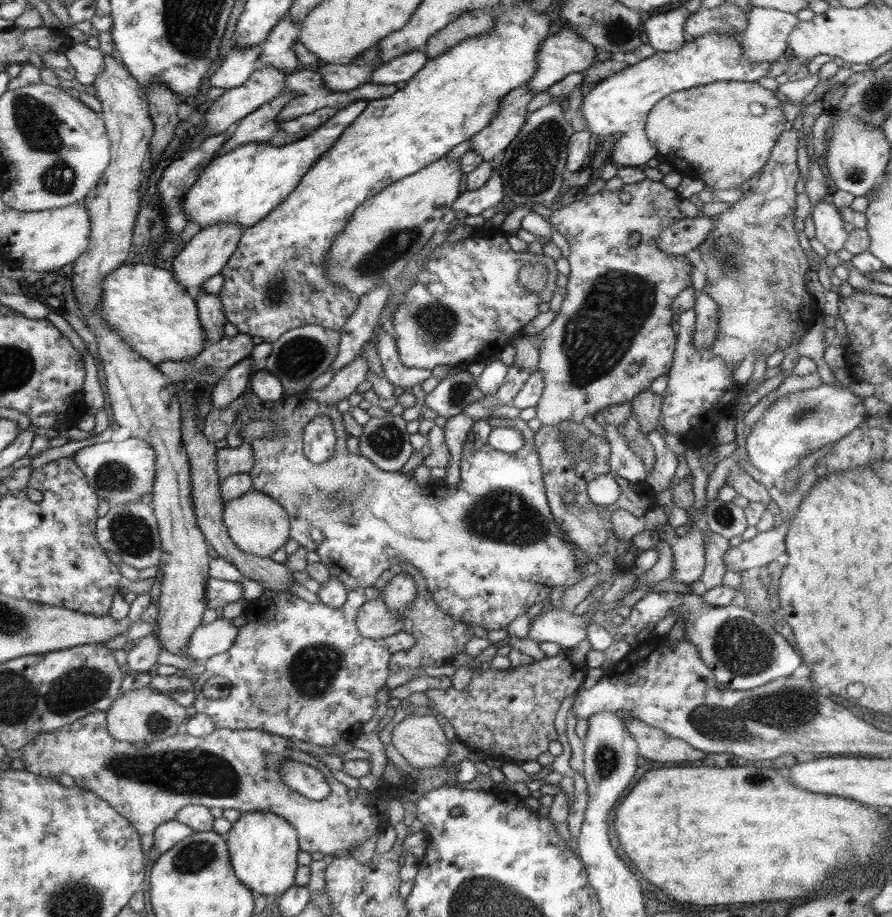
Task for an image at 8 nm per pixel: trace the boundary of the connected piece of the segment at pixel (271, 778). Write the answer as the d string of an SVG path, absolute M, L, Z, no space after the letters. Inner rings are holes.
M95 711L72 725L34 739L20 751L26 770L54 779L60 774L68 774L80 788L92 791L111 804L135 825L145 853L155 842L154 828L174 820L180 809L192 804L208 809L234 809L241 813L277 814L296 829L300 850L324 855L353 851L370 836L387 828L388 808L382 802L390 801L390 792L385 787L387 781L384 781L383 788L352 798L346 785L340 783L320 759L308 752L286 747L291 745L290 739L267 731L227 729L214 730L203 738L177 733L150 743L124 742L116 740L107 730L106 714ZM285 760L297 760L317 768L329 784L330 796L314 801L292 790L279 773Z

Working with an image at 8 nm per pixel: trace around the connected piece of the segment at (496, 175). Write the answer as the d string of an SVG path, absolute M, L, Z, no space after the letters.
M493 170L488 183L478 188L478 191L460 194L451 209L455 213L464 211L468 216L477 216L482 215L484 210L496 207L500 202L506 202L504 184L499 171Z

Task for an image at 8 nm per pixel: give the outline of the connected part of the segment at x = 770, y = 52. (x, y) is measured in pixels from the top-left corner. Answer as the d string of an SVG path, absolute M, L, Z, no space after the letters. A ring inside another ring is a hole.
M751 6L747 17L748 26L738 35L747 59L759 63L788 55L788 37L801 21L798 16Z

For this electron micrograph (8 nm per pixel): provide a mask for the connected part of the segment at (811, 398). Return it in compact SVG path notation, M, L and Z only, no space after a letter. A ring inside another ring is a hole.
M824 383L817 388L788 393L772 402L752 427L746 438L748 462L762 474L786 474L786 470L798 467L801 458L844 438L867 416L864 399L848 387Z

